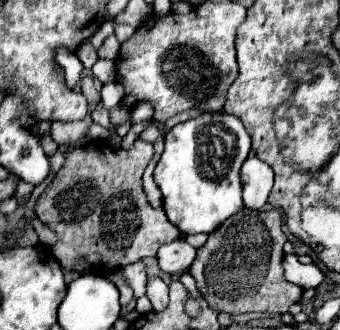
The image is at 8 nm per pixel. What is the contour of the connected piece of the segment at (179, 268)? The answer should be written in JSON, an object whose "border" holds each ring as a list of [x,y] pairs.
{"border":[[[178,238],[170,244],[164,244],[158,252],[160,268],[168,274],[182,274],[190,268],[190,264],[196,260],[196,250],[186,244],[186,240]]]}

